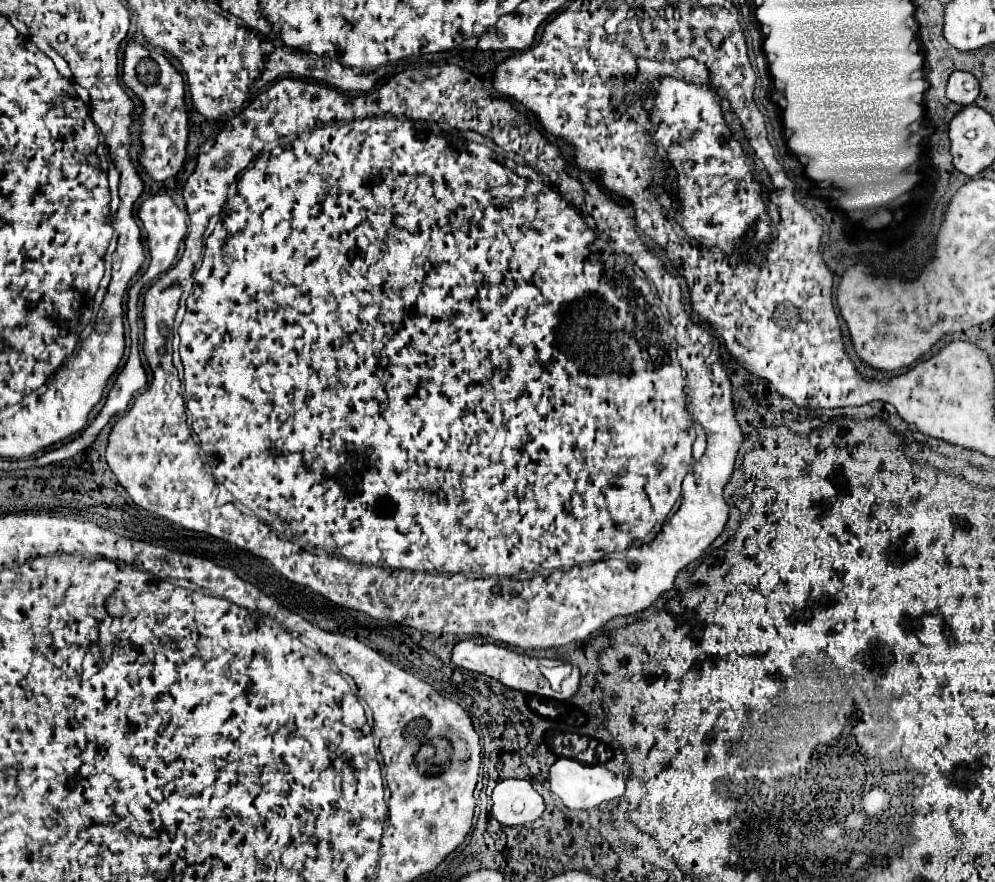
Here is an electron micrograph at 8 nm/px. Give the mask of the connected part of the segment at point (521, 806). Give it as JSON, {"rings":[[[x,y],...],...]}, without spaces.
{"rings":[[[501,780],[493,790],[493,818],[503,826],[533,822],[543,810],[541,794],[527,780]]]}

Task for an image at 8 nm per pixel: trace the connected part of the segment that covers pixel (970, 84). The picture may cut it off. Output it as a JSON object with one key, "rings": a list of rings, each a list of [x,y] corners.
{"rings":[[[953,72],[947,82],[947,98],[961,106],[971,106],[979,96],[979,82],[969,72]]]}

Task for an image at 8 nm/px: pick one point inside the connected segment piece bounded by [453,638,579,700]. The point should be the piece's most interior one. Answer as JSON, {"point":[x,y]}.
{"point":[519,671]}

